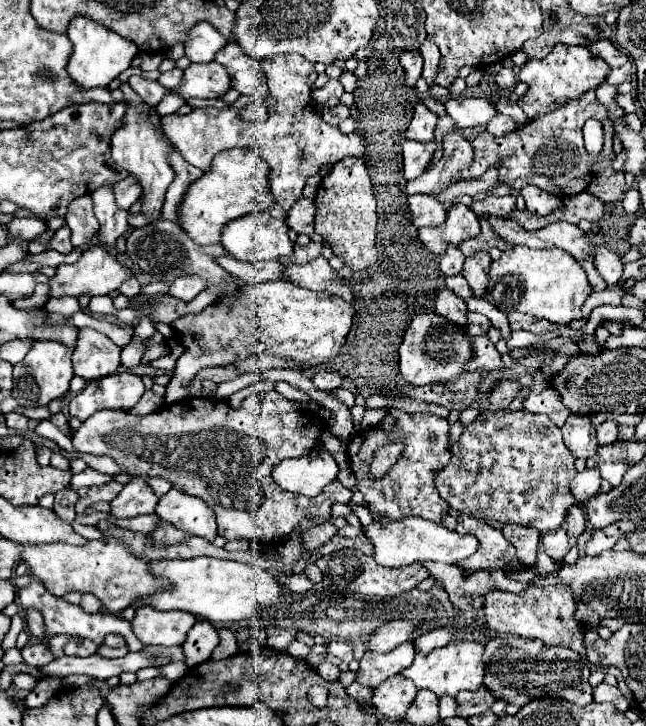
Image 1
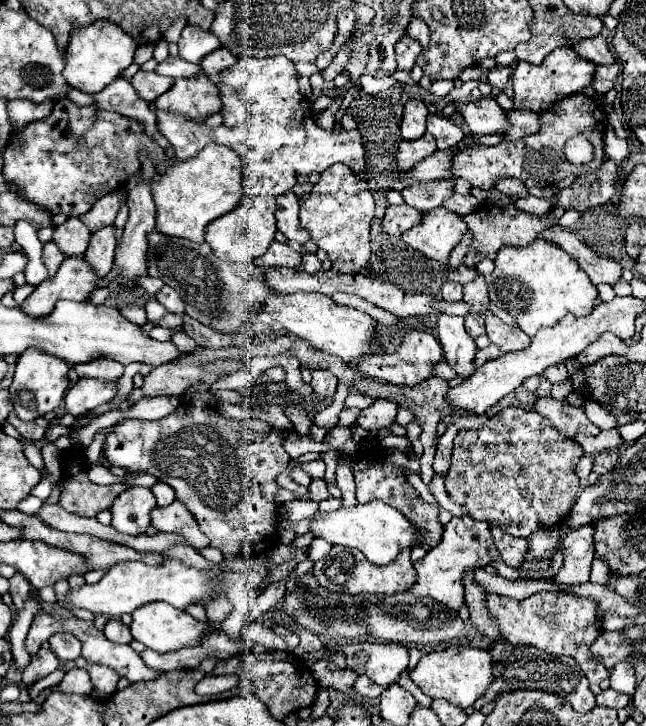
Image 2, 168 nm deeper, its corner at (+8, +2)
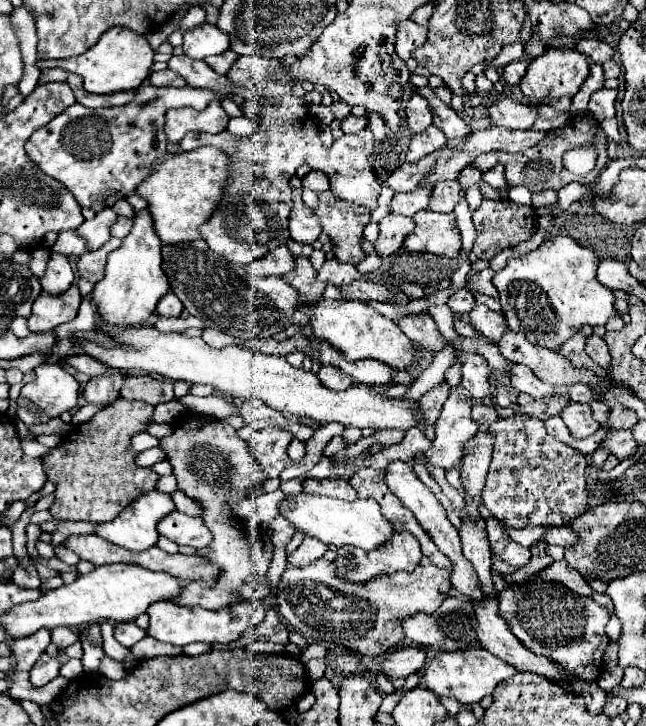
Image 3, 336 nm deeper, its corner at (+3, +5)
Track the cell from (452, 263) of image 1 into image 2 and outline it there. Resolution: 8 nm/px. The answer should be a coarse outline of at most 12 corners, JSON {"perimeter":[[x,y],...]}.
{"perimeter":[[465,264],[445,272],[445,280],[467,284],[479,272]]}

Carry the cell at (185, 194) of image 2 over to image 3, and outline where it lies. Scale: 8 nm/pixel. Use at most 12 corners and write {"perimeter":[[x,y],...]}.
{"perimeter":[[200,147],[136,189],[162,243],[202,239],[230,159]]}

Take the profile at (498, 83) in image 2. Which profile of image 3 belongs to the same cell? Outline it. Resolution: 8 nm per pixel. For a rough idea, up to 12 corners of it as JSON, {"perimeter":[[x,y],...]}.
{"perimeter":[[514,61],[502,69],[502,81],[508,85],[524,77],[526,61]]}

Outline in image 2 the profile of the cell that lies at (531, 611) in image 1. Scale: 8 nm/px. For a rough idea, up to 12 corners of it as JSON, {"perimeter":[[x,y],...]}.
{"perimeter":[[567,592],[489,594],[503,638],[571,656],[589,682],[603,630],[595,600]]}

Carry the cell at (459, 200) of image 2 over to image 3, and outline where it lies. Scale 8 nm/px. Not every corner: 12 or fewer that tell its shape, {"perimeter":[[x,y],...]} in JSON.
{"perimeter":[[458,181],[434,185],[428,209],[452,213],[462,195]]}

